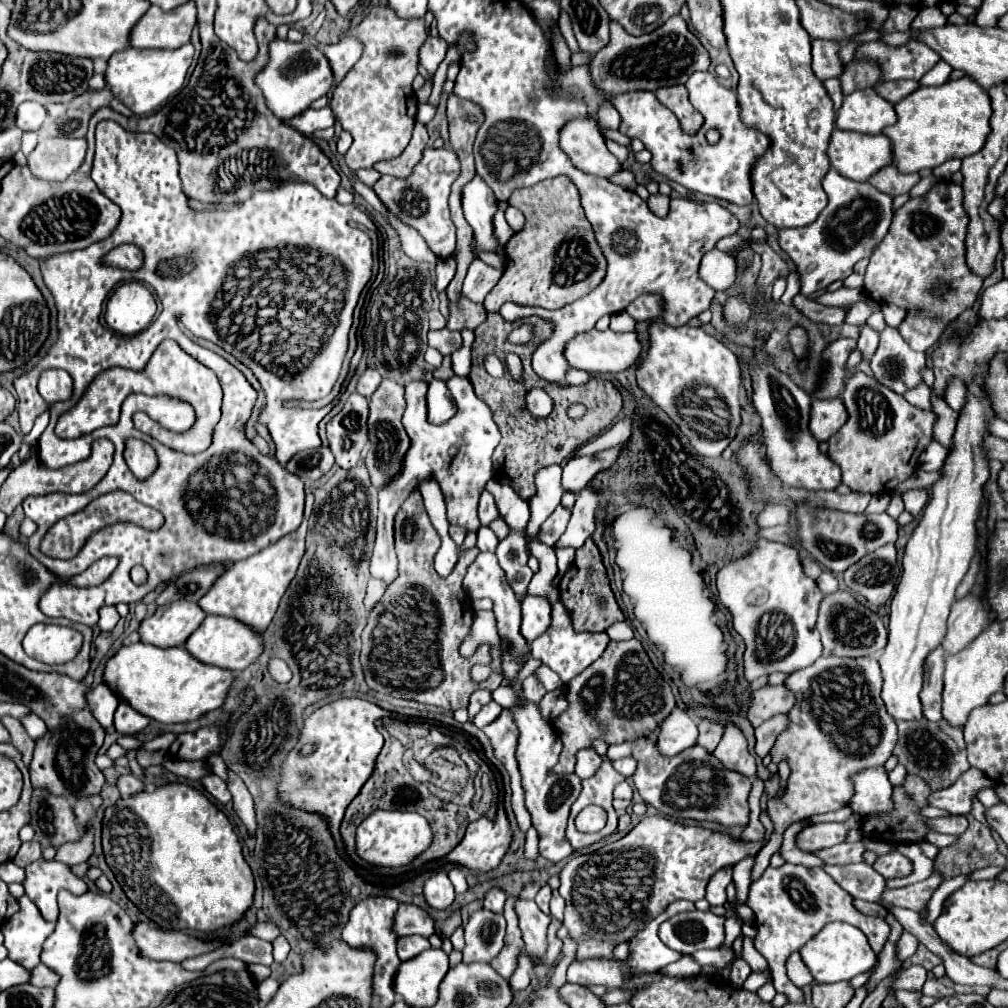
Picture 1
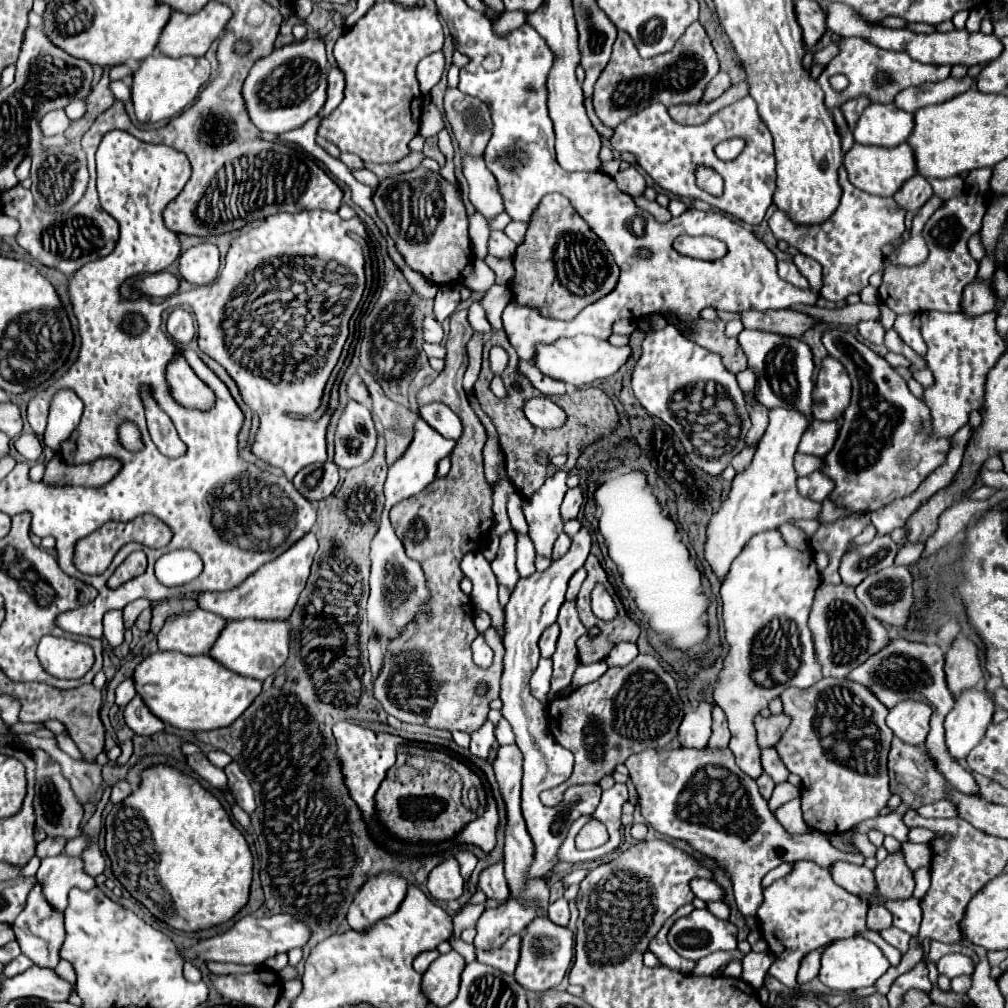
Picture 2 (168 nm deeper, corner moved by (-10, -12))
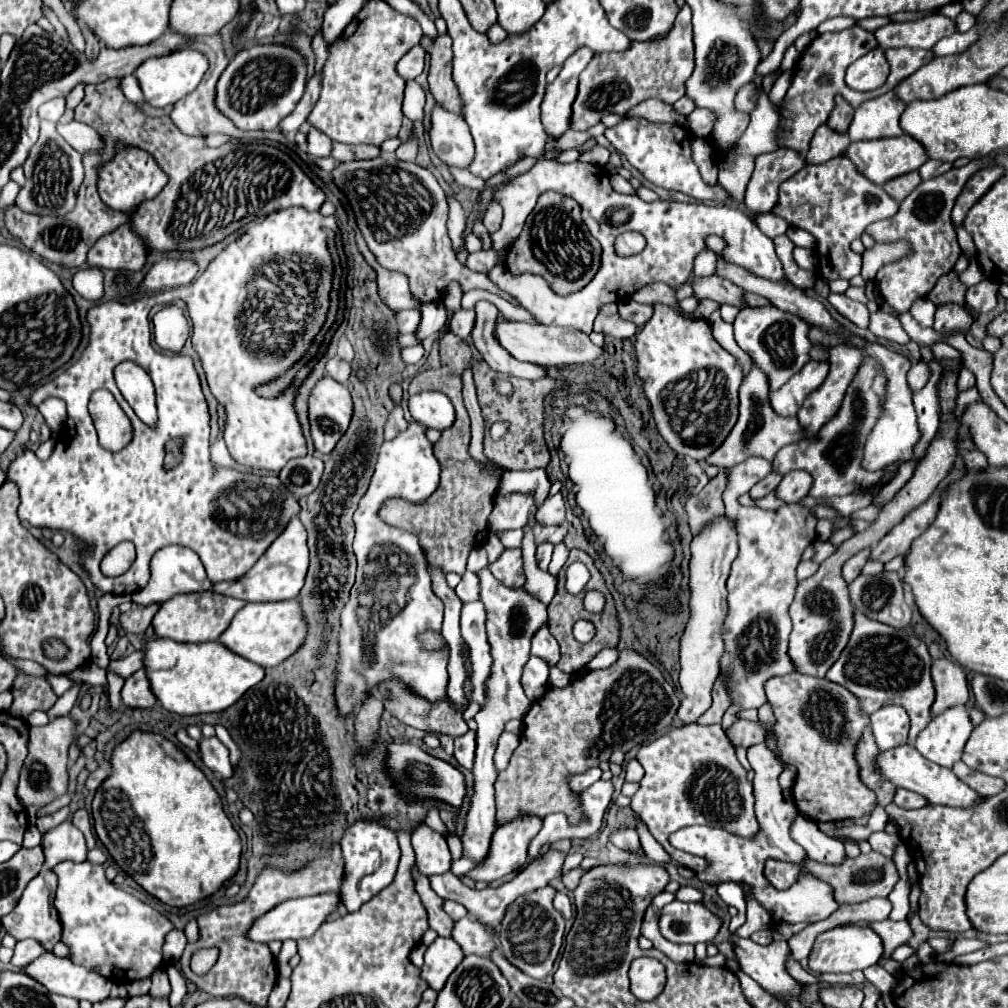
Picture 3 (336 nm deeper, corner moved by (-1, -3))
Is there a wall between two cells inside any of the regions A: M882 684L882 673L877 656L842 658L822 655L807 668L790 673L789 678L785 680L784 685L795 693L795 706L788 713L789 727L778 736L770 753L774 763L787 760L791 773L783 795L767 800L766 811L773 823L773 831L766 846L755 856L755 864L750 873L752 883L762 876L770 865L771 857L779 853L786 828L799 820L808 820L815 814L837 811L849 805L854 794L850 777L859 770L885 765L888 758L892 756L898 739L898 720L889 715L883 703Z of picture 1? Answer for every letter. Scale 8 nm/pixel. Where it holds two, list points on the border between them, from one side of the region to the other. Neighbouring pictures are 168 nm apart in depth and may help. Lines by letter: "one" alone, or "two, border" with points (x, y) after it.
A: one

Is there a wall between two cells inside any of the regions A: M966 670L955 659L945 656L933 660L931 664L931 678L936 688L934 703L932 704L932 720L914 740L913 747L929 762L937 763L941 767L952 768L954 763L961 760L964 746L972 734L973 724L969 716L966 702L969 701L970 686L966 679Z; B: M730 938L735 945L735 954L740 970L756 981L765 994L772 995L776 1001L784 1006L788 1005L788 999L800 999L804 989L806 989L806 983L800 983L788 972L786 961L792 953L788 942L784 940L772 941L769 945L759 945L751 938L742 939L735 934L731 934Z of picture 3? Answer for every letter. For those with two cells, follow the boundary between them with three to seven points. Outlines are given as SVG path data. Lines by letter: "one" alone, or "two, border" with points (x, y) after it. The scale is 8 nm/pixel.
A: two, border (965, 704), (960, 703), (951, 706), (933, 716)
B: one

